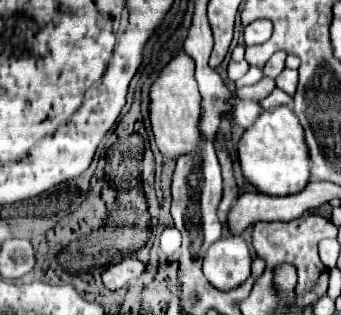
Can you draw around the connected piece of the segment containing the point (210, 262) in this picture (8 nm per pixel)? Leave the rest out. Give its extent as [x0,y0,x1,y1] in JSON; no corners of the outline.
[203,246,251,292]

